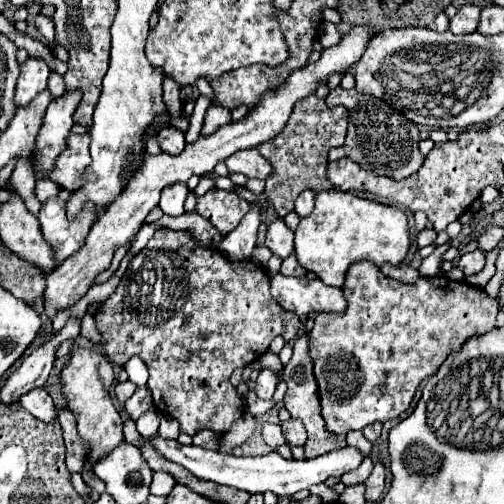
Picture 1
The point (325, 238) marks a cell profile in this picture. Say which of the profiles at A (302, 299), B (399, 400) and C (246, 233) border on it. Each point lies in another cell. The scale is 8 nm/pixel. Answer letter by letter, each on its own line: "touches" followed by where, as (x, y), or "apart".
A: touches (327, 283)
B: touches (358, 261)
C: apart

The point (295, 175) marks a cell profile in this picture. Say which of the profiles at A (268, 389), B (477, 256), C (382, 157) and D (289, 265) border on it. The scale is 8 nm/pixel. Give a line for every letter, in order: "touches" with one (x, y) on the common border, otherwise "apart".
A: apart
B: apart
C: touches (346, 125)
D: apart

